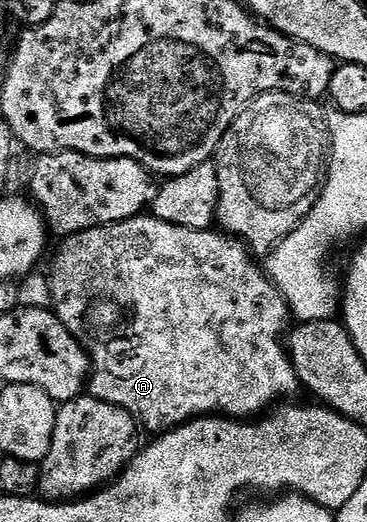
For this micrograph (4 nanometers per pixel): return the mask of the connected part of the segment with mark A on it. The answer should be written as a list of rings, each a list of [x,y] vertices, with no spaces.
[[[136,217],[104,227],[85,229],[76,235],[66,236],[60,243],[63,244],[59,247],[59,256],[51,263],[51,295],[55,298],[53,310],[72,335],[81,337],[87,354],[91,357],[90,394],[94,398],[105,400],[106,403],[123,407],[130,415],[134,415],[146,430],[148,427],[149,430],[155,431],[151,433],[172,431],[174,427],[196,417],[219,416],[247,421],[252,417],[262,416],[272,405],[290,400],[287,399],[290,395],[301,391],[288,348],[284,340],[283,343],[279,340],[283,334],[283,338],[288,334],[287,319],[292,318],[291,308],[288,307],[283,294],[267,278],[266,270],[260,264],[258,267],[254,263],[256,260],[238,239],[215,229],[194,231],[169,225],[154,217]]]

